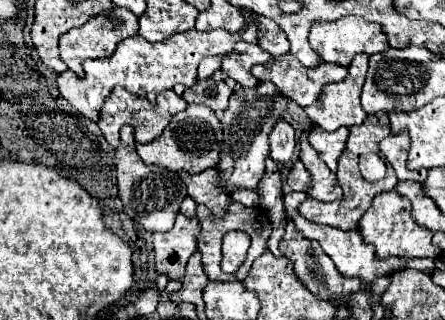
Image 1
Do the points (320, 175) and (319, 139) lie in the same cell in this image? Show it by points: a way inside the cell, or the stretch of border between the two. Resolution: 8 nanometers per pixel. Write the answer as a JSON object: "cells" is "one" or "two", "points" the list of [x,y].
{"cells":"two","points":[[309,128],[309,144],[317,151],[319,158],[329,167],[329,170],[336,173]]}

